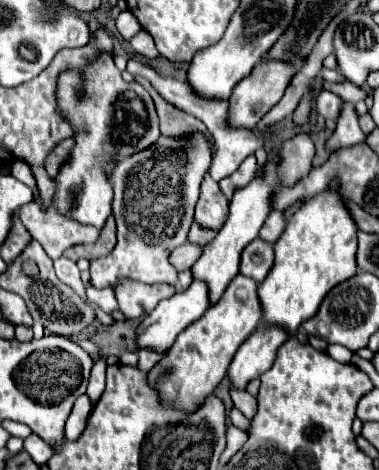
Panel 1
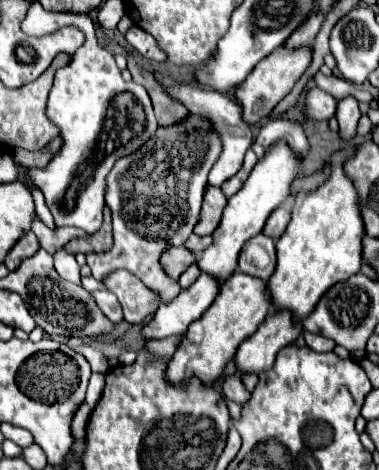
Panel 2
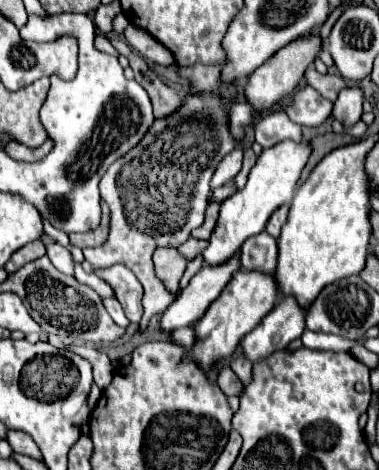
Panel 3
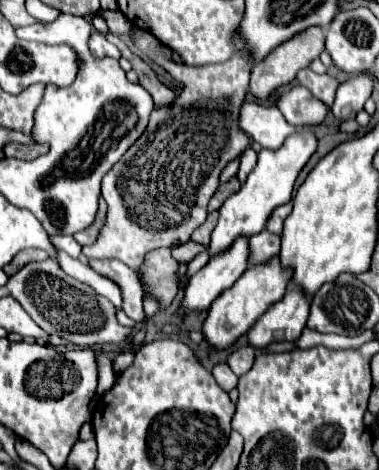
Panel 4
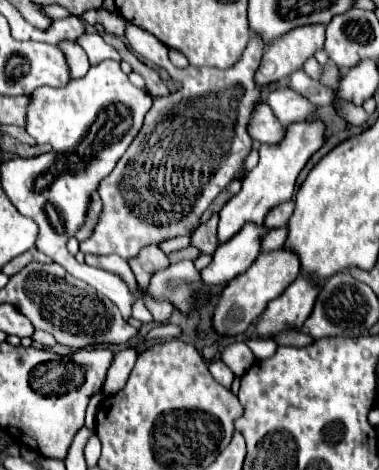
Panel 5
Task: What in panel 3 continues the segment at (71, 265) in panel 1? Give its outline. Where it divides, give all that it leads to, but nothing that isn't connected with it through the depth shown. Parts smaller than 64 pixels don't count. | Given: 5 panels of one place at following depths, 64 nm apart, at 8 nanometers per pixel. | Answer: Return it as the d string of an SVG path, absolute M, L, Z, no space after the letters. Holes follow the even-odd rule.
M44 244L46 246L46 252L48 252L48 258L52 260L52 264L64 272L64 274L72 274L72 256L66 248L62 246L56 246L56 244Z

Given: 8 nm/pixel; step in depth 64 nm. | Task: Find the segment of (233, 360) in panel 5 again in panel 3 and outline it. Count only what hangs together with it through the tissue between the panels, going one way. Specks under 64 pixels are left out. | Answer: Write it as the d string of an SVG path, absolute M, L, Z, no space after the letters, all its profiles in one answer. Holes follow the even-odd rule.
M240 355L231 364L232 370L244 385L250 383L252 380L252 366L252 363L244 355Z

